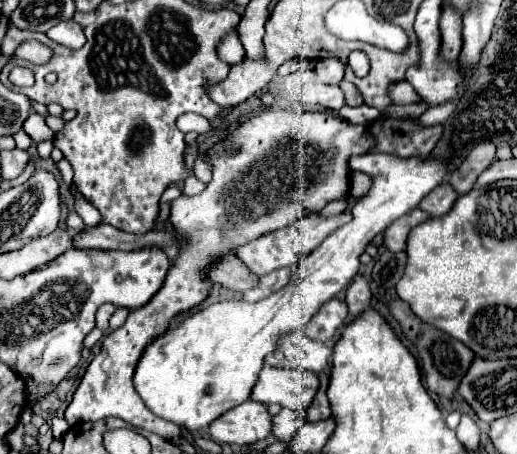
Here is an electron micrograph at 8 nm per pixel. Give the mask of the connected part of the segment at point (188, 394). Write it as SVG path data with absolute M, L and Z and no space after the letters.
M364 154L354 156L350 162L352 170L366 172L372 178L370 192L360 198L352 208L352 222L344 224L340 230L330 234L318 248L314 248L312 254L308 254L298 268L294 270L290 282L280 288L278 292L270 294L268 298L260 302L244 302L244 300L222 300L216 304L210 304L194 314L184 316L178 324L170 324L164 334L154 338L142 352L142 358L136 364L134 372L134 388L144 400L144 404L158 416L176 422L188 430L206 430L212 420L228 412L230 408L246 402L250 398L250 392L258 380L258 374L264 366L264 358L274 352L278 346L278 340L282 334L296 332L304 328L310 318L332 300L342 288L348 288L352 282L352 276L360 268L360 254L364 252L364 246L372 242L376 234L386 230L394 220L408 214L412 208L420 204L420 200L438 184L444 182L446 176L446 162L436 158L398 158L390 154Z

